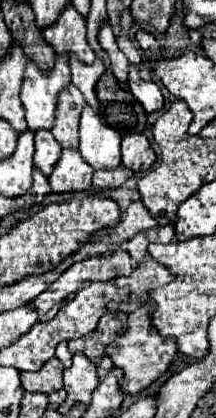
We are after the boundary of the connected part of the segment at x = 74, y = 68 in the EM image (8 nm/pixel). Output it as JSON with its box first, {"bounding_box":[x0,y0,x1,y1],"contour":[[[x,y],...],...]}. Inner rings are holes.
{"bounding_box":[69,56,105,112],"contour":[[[71,56],[69,58],[69,68],[71,68],[71,74],[73,74],[73,80],[71,82],[81,90],[81,94],[85,96],[85,102],[95,112],[99,112],[99,100],[97,100],[97,94],[95,94],[95,84],[101,78],[101,74],[105,72],[103,62],[97,58],[95,64],[85,66],[83,62],[77,62],[77,58]]]}

